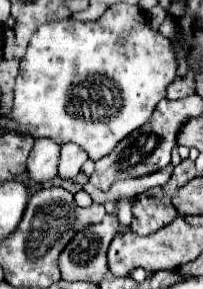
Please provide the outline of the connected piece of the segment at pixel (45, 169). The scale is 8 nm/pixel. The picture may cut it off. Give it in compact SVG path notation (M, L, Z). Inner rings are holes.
M35 140L35 146L27 160L27 174L31 182L47 182L57 176L57 162L59 162L61 146L53 140Z

